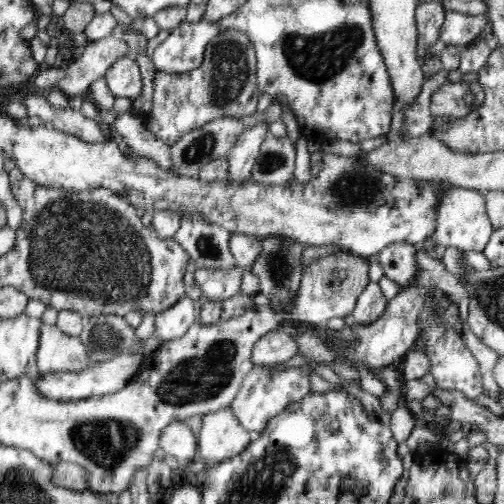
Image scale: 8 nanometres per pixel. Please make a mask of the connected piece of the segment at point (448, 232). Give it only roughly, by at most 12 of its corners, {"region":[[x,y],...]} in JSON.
{"region":[[438,184],[433,240],[483,253],[484,192]]}

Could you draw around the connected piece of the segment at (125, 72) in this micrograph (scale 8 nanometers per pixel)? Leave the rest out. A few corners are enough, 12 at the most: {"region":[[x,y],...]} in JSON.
{"region":[[131,54],[116,59],[104,78],[116,97],[135,100],[142,74]]}

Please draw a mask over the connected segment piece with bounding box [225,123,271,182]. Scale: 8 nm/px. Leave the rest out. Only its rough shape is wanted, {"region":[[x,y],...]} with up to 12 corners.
{"region":[[268,124],[242,131],[225,156],[227,181],[251,179]]}

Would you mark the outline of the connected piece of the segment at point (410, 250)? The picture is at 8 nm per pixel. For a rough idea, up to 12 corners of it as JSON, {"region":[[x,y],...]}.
{"region":[[389,245],[376,256],[400,288],[417,275],[418,246]]}

